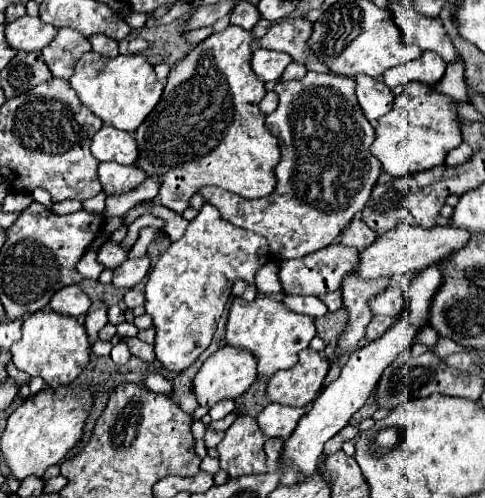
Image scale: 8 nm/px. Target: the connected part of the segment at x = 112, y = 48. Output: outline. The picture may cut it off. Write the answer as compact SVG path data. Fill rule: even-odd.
M95 33L89 37L91 45L93 45L93 51L105 55L105 57L117 57L119 51L117 51L117 41L113 41L111 37L103 35L103 33Z

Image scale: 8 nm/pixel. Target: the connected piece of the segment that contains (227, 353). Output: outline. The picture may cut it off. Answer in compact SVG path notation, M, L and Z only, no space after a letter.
M225 345L203 363L199 373L195 375L193 391L199 399L199 405L213 407L215 403L219 403L223 399L237 399L253 385L255 379L257 379L257 357L253 357L251 351L247 351L247 349Z

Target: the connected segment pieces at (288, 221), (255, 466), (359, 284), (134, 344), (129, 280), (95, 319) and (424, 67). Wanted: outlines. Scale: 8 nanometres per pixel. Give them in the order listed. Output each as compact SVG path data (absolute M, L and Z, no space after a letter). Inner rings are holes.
M309 71L309 75L305 75L305 79L299 81L277 81L275 93L279 95L279 107L265 119L267 129L281 143L281 161L277 165L277 187L273 195L250 200L228 191L230 197L225 197L225 193L219 193L217 186L205 186L199 193L205 197L207 203L219 209L225 221L263 235L269 243L271 253L277 259L293 259L323 249L341 235L347 223L359 211L363 211L365 203L369 201L371 189L381 173L381 163L377 161L377 157L371 155L369 147L375 141L375 129L369 125L357 103L353 79L333 73ZM335 131L343 131L343 143L325 143L327 133Z
M239 415L217 445L221 469L225 469L231 479L267 473L263 451L265 441L267 437L257 427L257 421L251 415Z
M355 271L347 273L341 285L343 293L343 305L349 311L349 327L339 339L339 351L337 359L343 353L351 353L359 339L365 337L365 327L373 319L373 313L369 309L369 299L383 293L391 285L389 277L381 279L359 279Z
M127 337L127 343L129 343L129 351L131 351L131 355L139 357L139 359L145 361L145 363L153 363L153 361L155 361L153 345L147 345L147 343L143 343L143 341L137 339L137 337Z
M149 255L135 257L135 259L127 259L121 267L115 269L113 285L115 287L131 289L131 287L139 285L145 279L145 275L149 273L149 267L151 267L151 257Z
M95 309L91 313L87 313L87 319L85 319L85 329L87 329L87 335L91 341L97 339L97 331L101 327L107 325L107 309Z
M423 51L423 55L419 59L389 69L383 75L383 81L387 87L405 85L409 81L421 81L421 83L433 85L433 83L441 81L445 67L447 67L447 63L439 55L435 55L433 51Z

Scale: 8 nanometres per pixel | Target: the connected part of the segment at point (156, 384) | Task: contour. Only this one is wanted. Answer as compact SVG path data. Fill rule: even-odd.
M153 373L145 377L145 387L153 393L161 393L161 395L173 395L173 383L167 381L165 377Z

